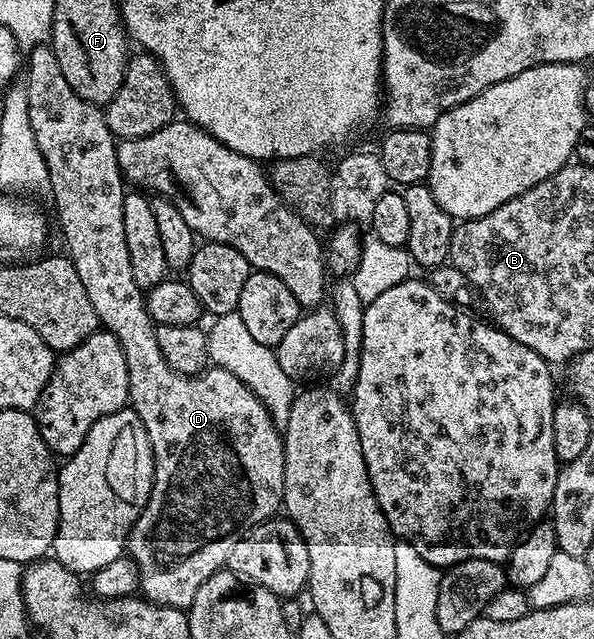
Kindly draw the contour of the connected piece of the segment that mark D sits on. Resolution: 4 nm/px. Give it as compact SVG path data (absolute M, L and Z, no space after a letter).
M41 44L31 51L32 59L27 59L26 74L28 70L28 82L23 83L26 92L26 100L30 100L30 124L34 127L34 140L38 140L38 148L46 160L48 169L48 185L50 195L56 201L56 218L60 221L60 234L64 237L66 257L72 261L74 268L78 272L78 277L82 279L82 288L86 288L86 296L90 296L90 304L96 313L96 321L108 333L113 334L122 344L122 356L126 356L126 368L128 369L128 402L130 408L142 420L142 424L148 433L148 439L152 445L152 456L156 459L156 471L152 477L152 491L148 497L148 503L144 506L144 511L138 516L136 523L132 525L132 532L128 536L127 553L136 562L136 567L140 573L139 593L150 602L156 602L159 606L169 606L175 610L187 611L191 606L194 596L198 596L198 588L210 580L219 570L225 569L230 560L230 551L238 540L242 540L249 530L254 529L259 522L266 522L281 509L284 500L284 440L281 427L270 416L270 412L230 372L226 372L221 366L212 366L200 371L199 374L183 374L170 364L162 356L162 348L158 348L158 336L156 335L156 323L152 321L145 291L134 280L134 272L130 268L130 248L126 248L126 220L124 219L124 196L126 193L126 179L120 172L118 156L116 155L117 139L113 138L110 128L104 119L104 112L101 107L92 102L82 100L74 88L66 81L66 76L62 73L62 67L58 64L58 56L54 56L51 45Z

